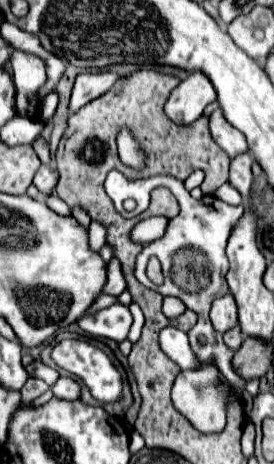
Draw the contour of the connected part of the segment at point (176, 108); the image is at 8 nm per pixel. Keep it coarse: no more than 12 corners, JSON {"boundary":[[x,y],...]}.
{"boundary":[[191,73],[165,103],[175,125],[197,121],[215,101],[203,73]]}

